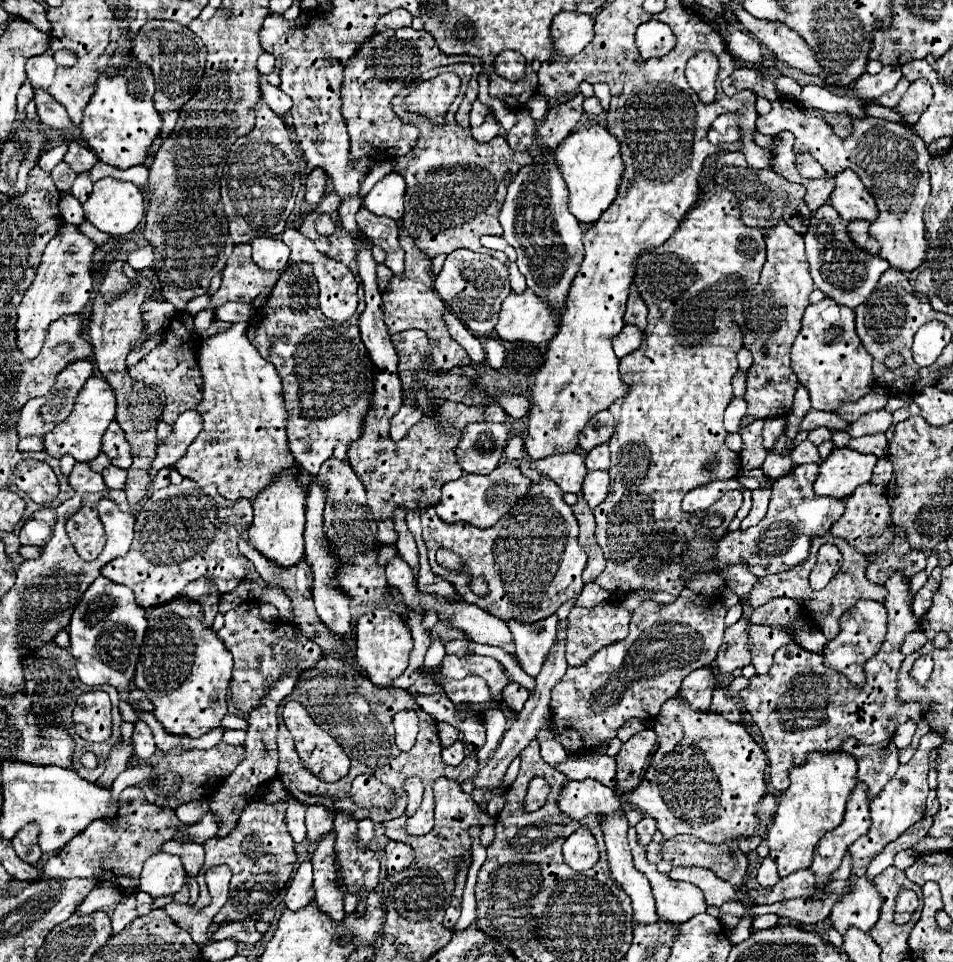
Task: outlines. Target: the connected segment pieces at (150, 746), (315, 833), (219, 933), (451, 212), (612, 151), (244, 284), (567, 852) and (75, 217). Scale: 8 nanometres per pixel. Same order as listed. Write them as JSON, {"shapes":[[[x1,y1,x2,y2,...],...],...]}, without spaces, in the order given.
{"shapes":[[[138,722,134,726,134,754,142,760,148,760,156,752,150,728,144,722]],[[306,806,306,828,308,828,308,840,316,842,326,832,330,832,334,820,334,812,322,806]],[[248,920,248,922,228,922,228,924,222,924,218,926,218,930,212,932,210,940,224,940,224,938,230,938,230,940,236,940,236,942,244,942,244,944,254,944,262,938,262,934,256,932,254,928,256,922]],[[426,80,410,82,413,85,402,88,392,100,392,109,396,115,399,118,416,118,414,124,420,130,416,146,406,156,392,160,394,172,406,180,406,214,402,224,416,246,430,258,448,254,458,248,470,248,472,252,488,252,500,262,506,262,508,258,504,252,484,248,480,238,484,234,502,234,502,226,498,222,498,212,506,198,502,176,508,170,518,172,520,166,528,162,528,154,514,152,504,136,496,136,490,142,478,144,470,128,462,128,450,112,446,112,442,124,430,122,430,118,424,114,410,112,404,100,408,92,423,81]],[[588,124,572,132,556,150,558,166,562,168,562,176,568,184,570,212,580,222,596,222,602,212,616,200,618,184,624,176,624,160,620,152,618,138,608,132,608,128,600,124]],[[240,244,240,246,234,248,234,252,232,252,230,258,228,258,228,264,226,264,224,274,222,274,222,284,220,284,220,288,218,288,212,296,204,294,192,298,192,300,186,304,186,312,188,312,190,316,195,316,208,306,216,308,216,306,222,306,222,304,226,304,226,302,252,302,262,290,264,290,264,292,266,292,266,290,270,292,270,290,274,288,276,280,278,280,278,272,262,272,262,268,258,268,258,264,254,264,254,260,252,260,250,244]],[[580,826,566,838,562,854,566,864,574,870,588,870,598,862,598,846,586,826]],[[64,194,60,198,60,214,62,214,62,220,66,224,82,224,84,222,84,210,82,210,82,204,78,202,78,198,74,194]]]}

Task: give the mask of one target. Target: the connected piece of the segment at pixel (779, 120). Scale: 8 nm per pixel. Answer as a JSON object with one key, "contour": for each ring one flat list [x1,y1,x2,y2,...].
{"contour":[[776,100,766,116,756,122,758,132,774,136,774,132,788,130,796,136,794,150,810,150,810,154,820,162,820,166,830,174,838,174,846,168,854,170,868,192,874,196,878,206,878,218,870,224,870,234,882,244,880,256,890,262,892,268,912,272,918,268,926,256,926,232,922,212,930,196,930,174,924,140,918,140,910,126,888,122,872,116,862,116,862,120,852,118,852,134,840,138,834,128,820,114,806,114,798,102]]}

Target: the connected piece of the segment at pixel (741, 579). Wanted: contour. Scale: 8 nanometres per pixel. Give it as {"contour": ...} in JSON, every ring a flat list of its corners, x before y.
{"contour":[[730,564,722,568,718,574,724,578,728,588,732,588,740,596,740,602,746,602,746,594,752,592,754,584,758,584,760,580,748,570,748,564]]}

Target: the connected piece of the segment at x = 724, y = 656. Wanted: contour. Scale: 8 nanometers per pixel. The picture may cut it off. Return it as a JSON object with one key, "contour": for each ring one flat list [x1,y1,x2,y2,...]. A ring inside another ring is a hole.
{"contour":[[746,604,744,616,736,624,726,628,724,642,722,642,720,652,716,656,716,666,720,672,732,672,736,668,750,664,750,652,746,650,746,642,748,642,746,632,748,632,748,626,752,626,748,622,750,612,754,612,754,608,750,608,750,604]]}

